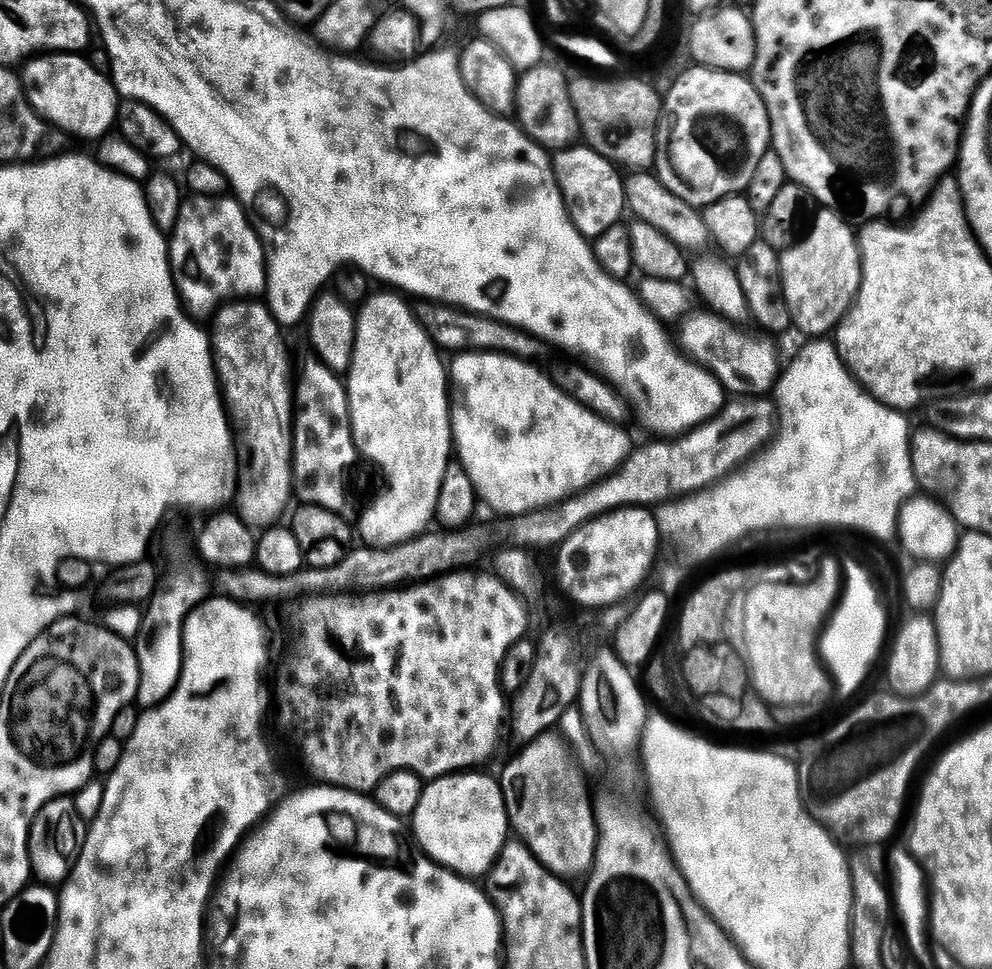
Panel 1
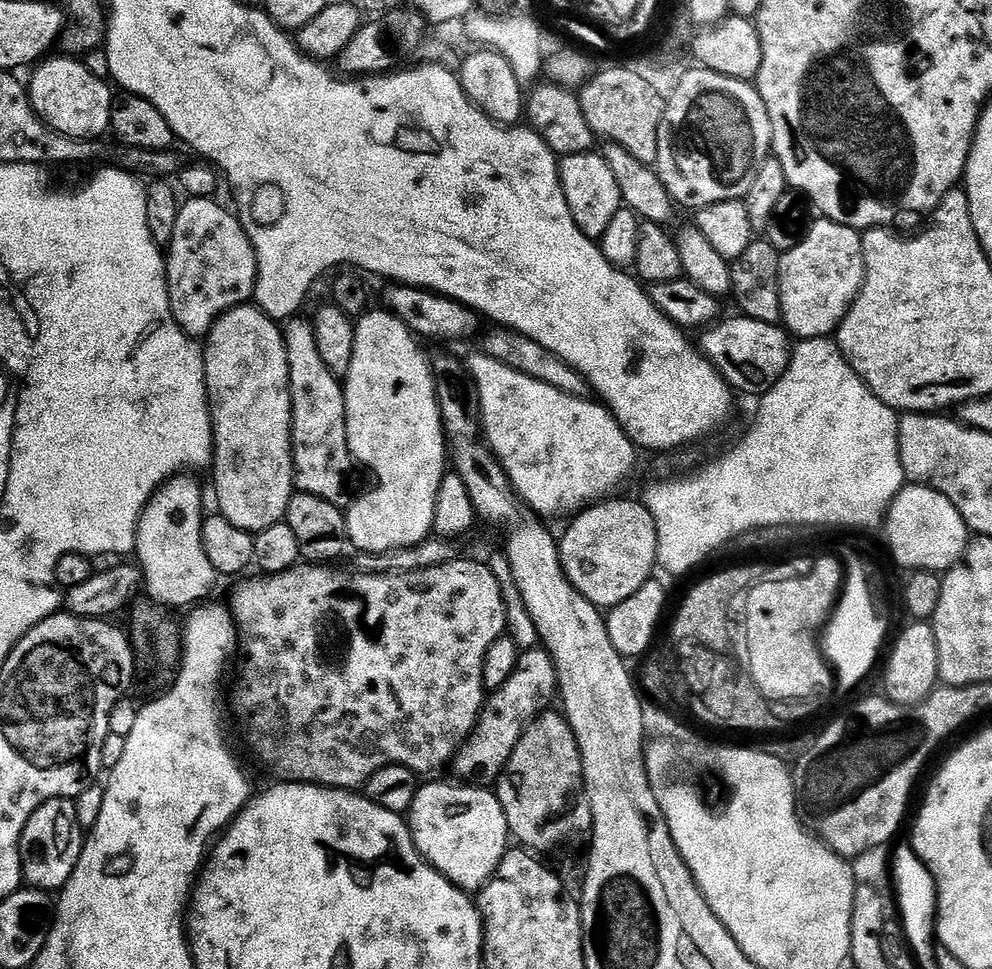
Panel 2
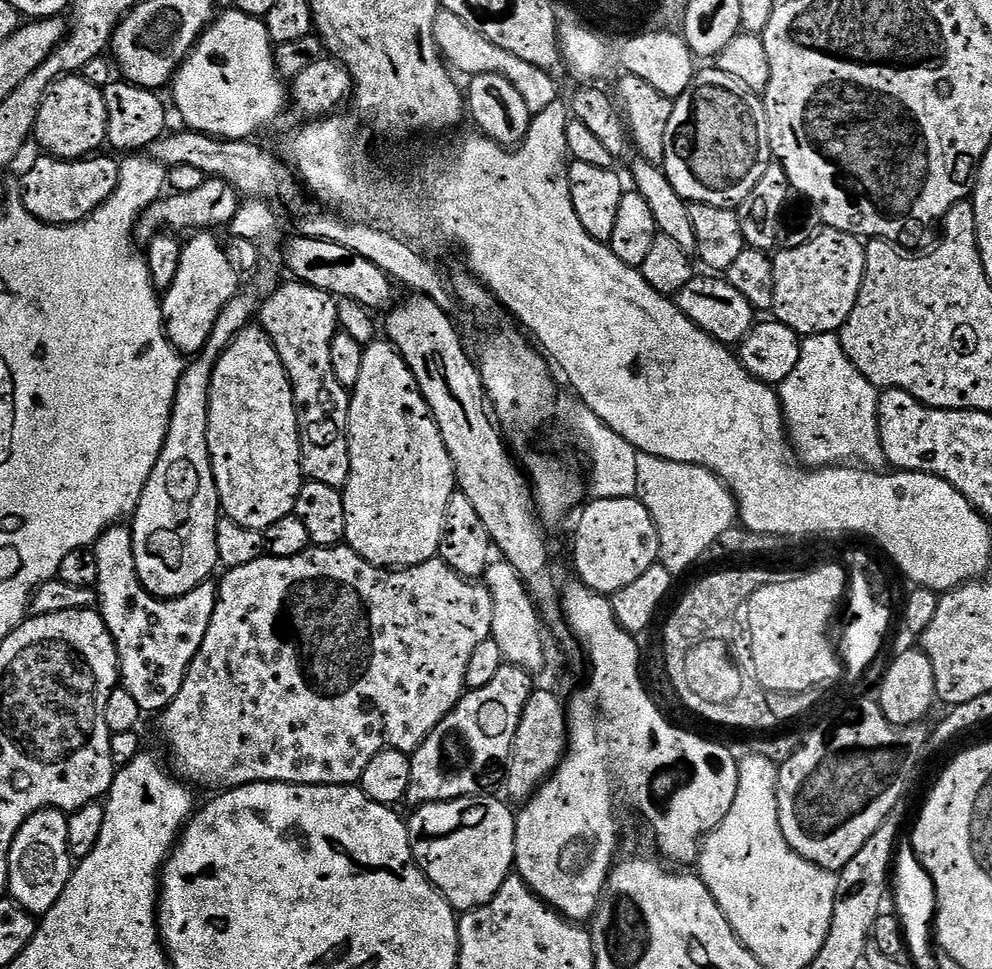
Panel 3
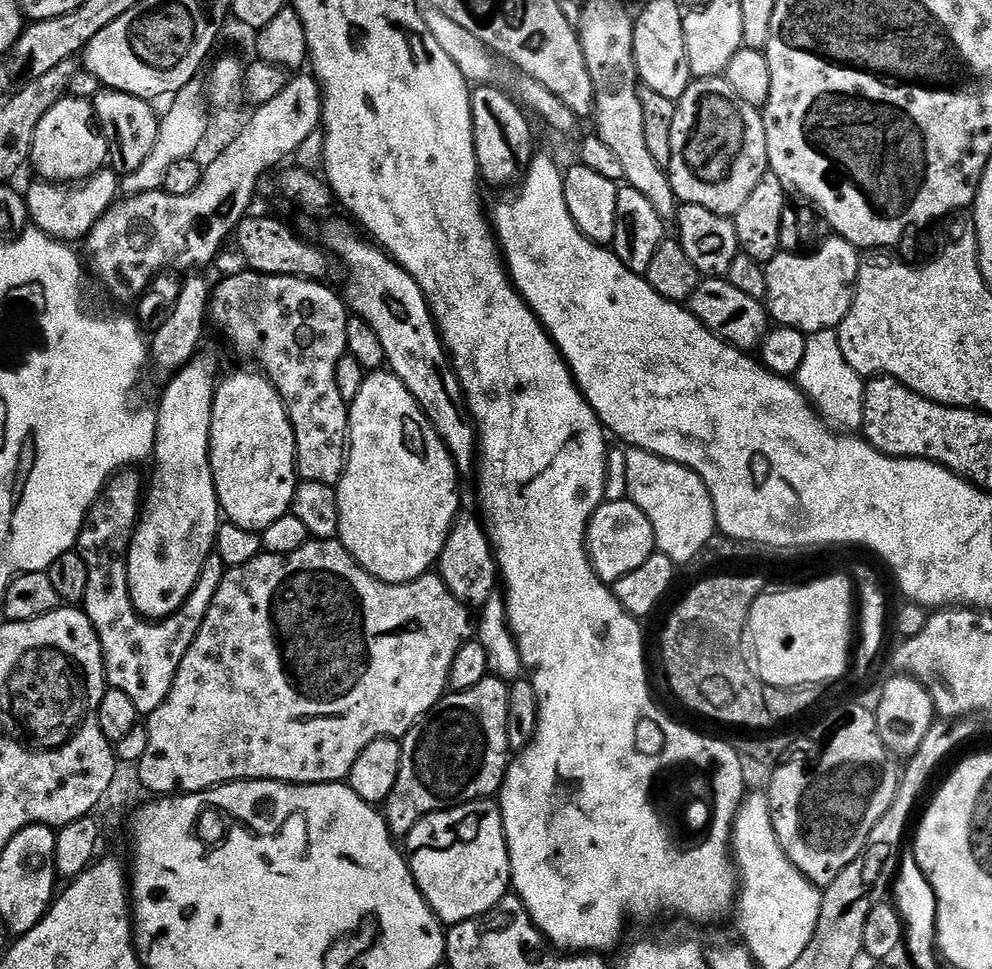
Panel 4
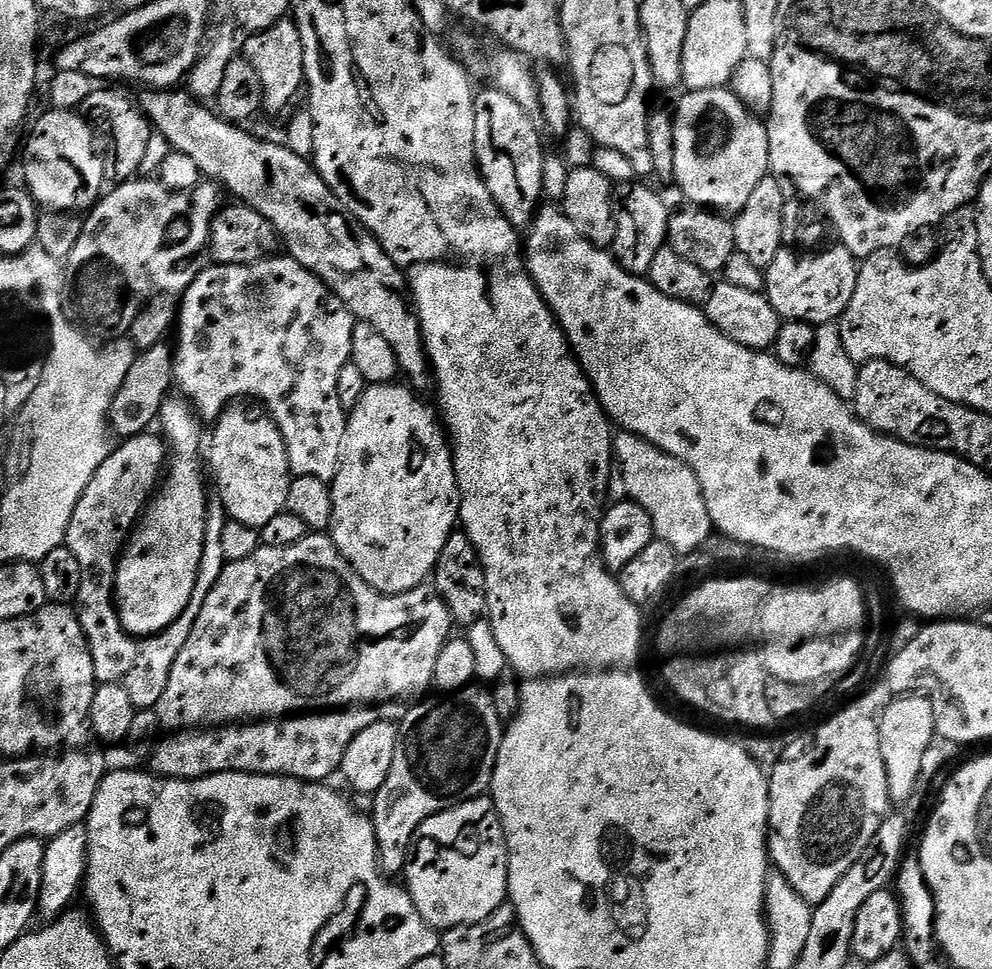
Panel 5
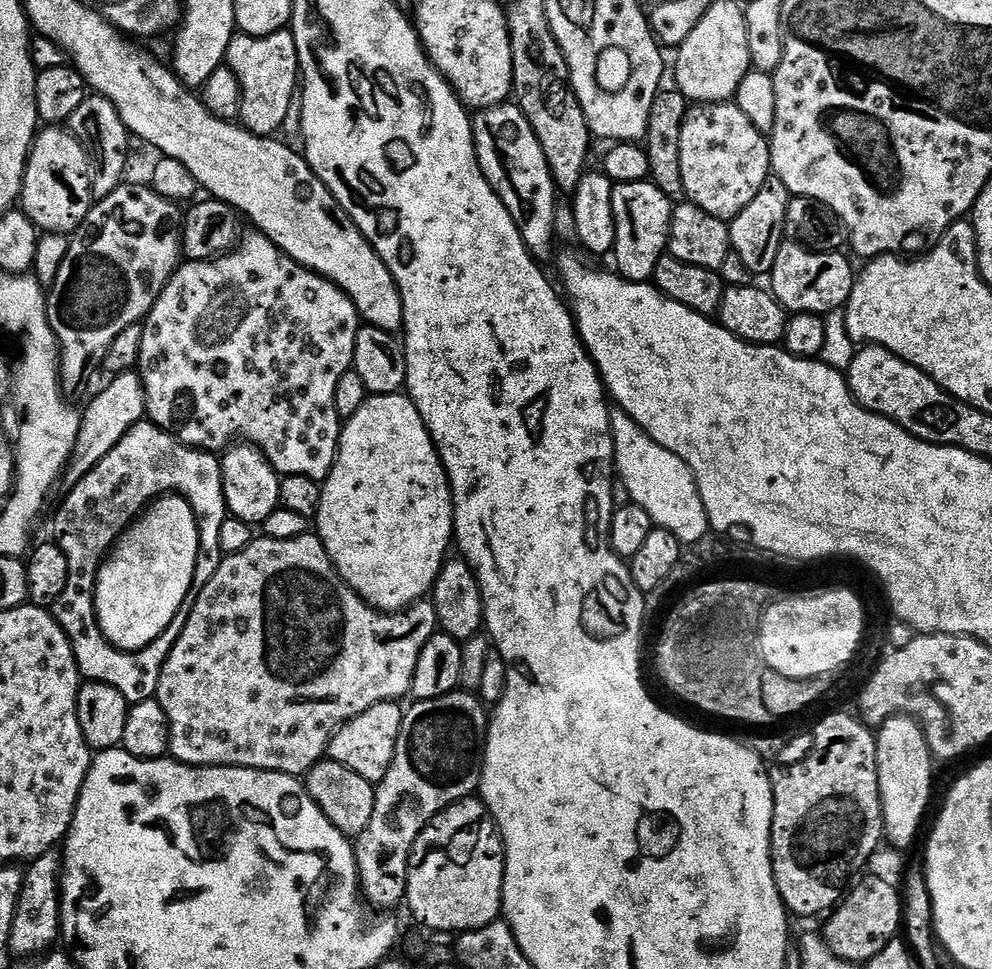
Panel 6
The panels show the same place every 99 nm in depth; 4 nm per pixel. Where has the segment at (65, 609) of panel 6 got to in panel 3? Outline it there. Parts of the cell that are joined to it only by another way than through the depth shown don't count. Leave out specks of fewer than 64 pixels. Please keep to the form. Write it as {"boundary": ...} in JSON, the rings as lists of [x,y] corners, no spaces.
{"boundary":[[[120,522],[105,530],[90,551],[96,559],[96,604],[116,647],[120,684],[138,702],[141,713],[163,713],[182,690],[186,670],[202,644],[216,605],[217,585],[202,583],[166,606],[161,597],[153,596],[142,586],[132,553],[131,527]]]}

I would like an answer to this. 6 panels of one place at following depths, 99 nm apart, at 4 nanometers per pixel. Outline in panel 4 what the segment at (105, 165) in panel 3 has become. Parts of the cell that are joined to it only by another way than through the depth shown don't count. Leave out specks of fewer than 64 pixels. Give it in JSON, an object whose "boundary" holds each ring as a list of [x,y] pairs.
{"boundary":[[[112,168],[100,169],[88,180],[73,186],[60,185],[53,181],[34,182],[24,192],[29,221],[47,236],[71,244],[87,239],[102,214],[109,211],[120,194],[120,178]]]}

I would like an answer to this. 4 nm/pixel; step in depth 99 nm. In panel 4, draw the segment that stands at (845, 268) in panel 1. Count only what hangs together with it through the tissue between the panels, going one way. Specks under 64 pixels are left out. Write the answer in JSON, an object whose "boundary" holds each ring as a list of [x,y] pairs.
{"boundary":[[[838,235],[825,239],[809,256],[800,256],[796,250],[782,250],[766,265],[766,307],[768,315],[779,327],[793,328],[805,334],[814,332],[830,332],[839,329],[840,323],[852,305],[856,296],[856,279],[860,269],[861,253],[849,240],[843,240]]]}

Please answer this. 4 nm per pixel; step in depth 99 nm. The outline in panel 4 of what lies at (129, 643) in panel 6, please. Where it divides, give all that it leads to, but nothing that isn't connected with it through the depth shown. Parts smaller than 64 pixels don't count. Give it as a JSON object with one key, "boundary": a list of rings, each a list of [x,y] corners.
{"boundary":[[[203,352],[193,356],[185,368],[169,379],[172,381],[165,386],[160,396],[156,414],[156,473],[152,476],[152,485],[149,488],[147,485],[132,543],[126,549],[128,589],[132,595],[132,604],[141,616],[156,622],[165,616],[172,616],[186,602],[202,574],[205,562],[213,555],[216,532],[222,523],[220,499],[214,486],[208,453],[212,407],[218,383],[216,371],[220,368],[220,360],[212,352]]]}

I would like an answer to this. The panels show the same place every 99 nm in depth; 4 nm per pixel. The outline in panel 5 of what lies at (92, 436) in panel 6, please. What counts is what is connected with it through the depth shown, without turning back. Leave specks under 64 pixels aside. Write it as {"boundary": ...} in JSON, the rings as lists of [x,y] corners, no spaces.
{"boundary":[[[161,342],[153,348],[141,351],[136,360],[130,366],[126,378],[122,382],[116,397],[112,399],[112,409],[108,412],[108,423],[111,431],[117,437],[127,438],[138,436],[149,431],[148,428],[157,423],[160,415],[160,407],[169,399],[168,387],[173,387],[172,379],[172,353],[171,347]]]}

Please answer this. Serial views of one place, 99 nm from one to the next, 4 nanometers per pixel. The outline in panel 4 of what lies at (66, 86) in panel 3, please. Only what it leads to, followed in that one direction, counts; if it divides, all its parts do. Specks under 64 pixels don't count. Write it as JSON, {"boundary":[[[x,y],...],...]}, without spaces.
{"boundary":[[[69,94],[46,110],[42,122],[38,122],[38,130],[34,130],[30,157],[30,168],[41,181],[72,186],[88,180],[108,163],[108,143],[100,131],[91,99]]]}

